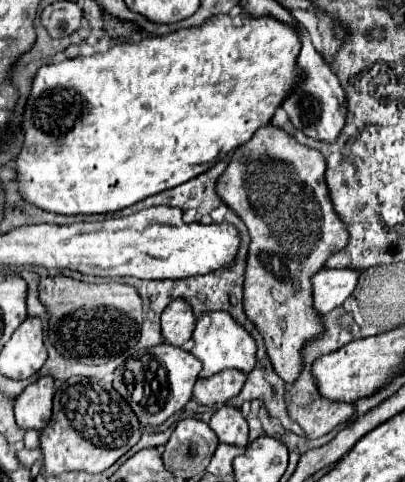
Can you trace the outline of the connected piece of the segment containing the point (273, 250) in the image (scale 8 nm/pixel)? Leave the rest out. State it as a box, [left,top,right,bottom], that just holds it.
[217,123,349,385]

